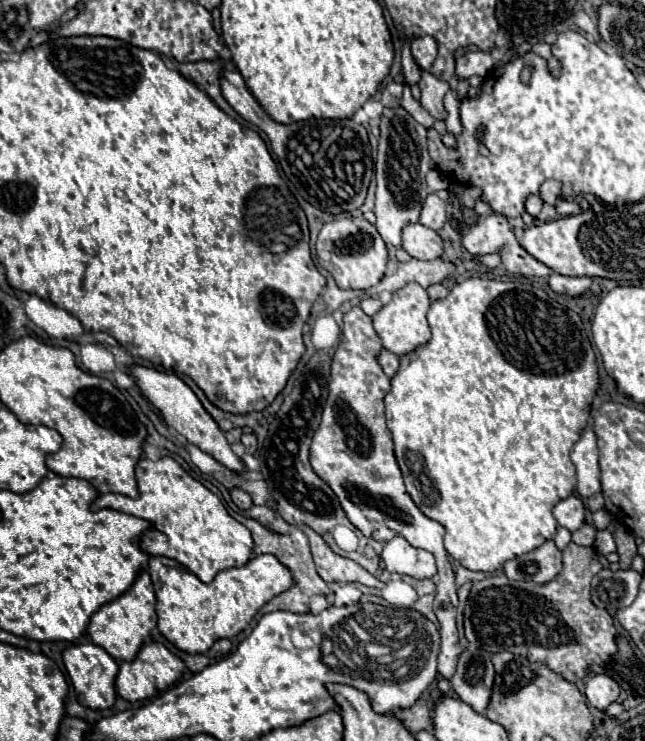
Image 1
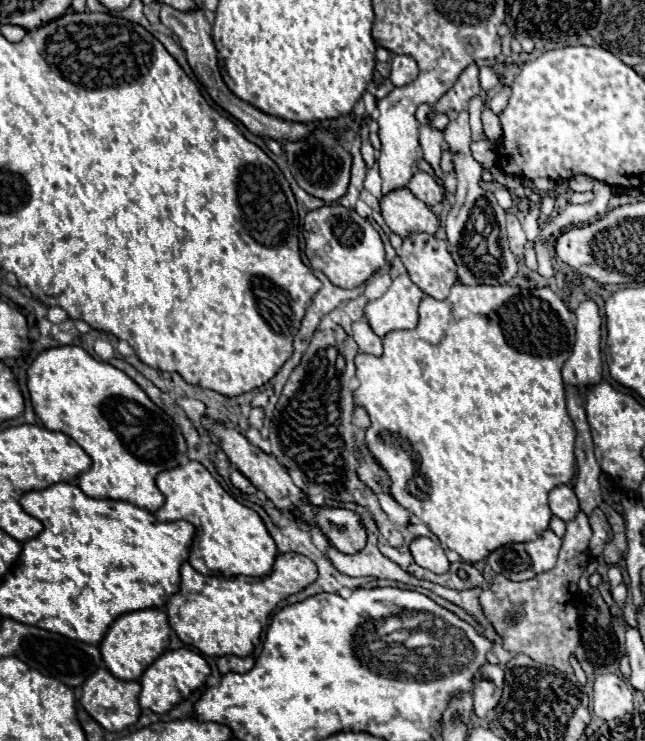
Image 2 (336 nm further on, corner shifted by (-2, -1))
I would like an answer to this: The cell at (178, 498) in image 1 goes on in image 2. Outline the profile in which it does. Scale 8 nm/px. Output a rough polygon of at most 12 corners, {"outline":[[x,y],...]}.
{"outline":[[190,461],[156,479],[160,521],[196,527],[202,575],[268,575],[260,515]]}

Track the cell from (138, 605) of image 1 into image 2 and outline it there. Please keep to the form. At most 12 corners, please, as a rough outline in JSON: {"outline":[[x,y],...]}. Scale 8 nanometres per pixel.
{"outline":[[162,609],[120,615],[100,651],[110,673],[138,681],[168,649]]}

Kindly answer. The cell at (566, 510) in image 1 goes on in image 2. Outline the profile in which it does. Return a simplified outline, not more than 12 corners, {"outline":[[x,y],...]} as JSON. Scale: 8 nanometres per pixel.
{"outline":[[570,485],[548,493],[550,511],[562,521],[572,521],[580,509]]}

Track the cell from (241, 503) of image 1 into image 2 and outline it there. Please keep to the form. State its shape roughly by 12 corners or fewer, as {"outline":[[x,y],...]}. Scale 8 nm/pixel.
{"outline":[[236,469],[230,479],[234,487],[244,493],[256,493],[258,489]]}

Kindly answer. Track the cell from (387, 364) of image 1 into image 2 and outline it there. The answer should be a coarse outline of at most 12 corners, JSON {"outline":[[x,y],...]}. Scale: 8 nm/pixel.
{"outline":[[366,319],[352,325],[360,351],[380,355],[382,339]]}

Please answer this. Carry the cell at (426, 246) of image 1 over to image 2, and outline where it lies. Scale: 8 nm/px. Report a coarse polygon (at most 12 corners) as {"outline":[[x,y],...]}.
{"outline":[[408,187],[382,195],[380,213],[400,237],[434,235],[438,217]]}

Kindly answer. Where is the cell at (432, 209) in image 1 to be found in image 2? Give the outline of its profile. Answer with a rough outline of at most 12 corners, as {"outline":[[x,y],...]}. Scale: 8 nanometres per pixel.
{"outline":[[416,171],[410,191],[430,207],[444,197],[434,175]]}

